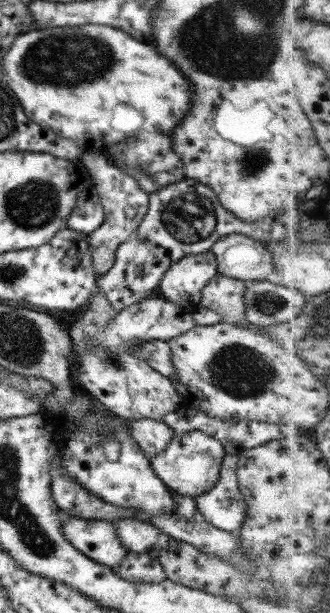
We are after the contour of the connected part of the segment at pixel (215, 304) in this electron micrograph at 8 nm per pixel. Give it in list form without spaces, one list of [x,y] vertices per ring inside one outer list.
[[[217,273],[201,289],[199,305],[219,314],[219,322],[248,326],[242,309],[243,291],[247,285],[243,281],[223,277]]]

